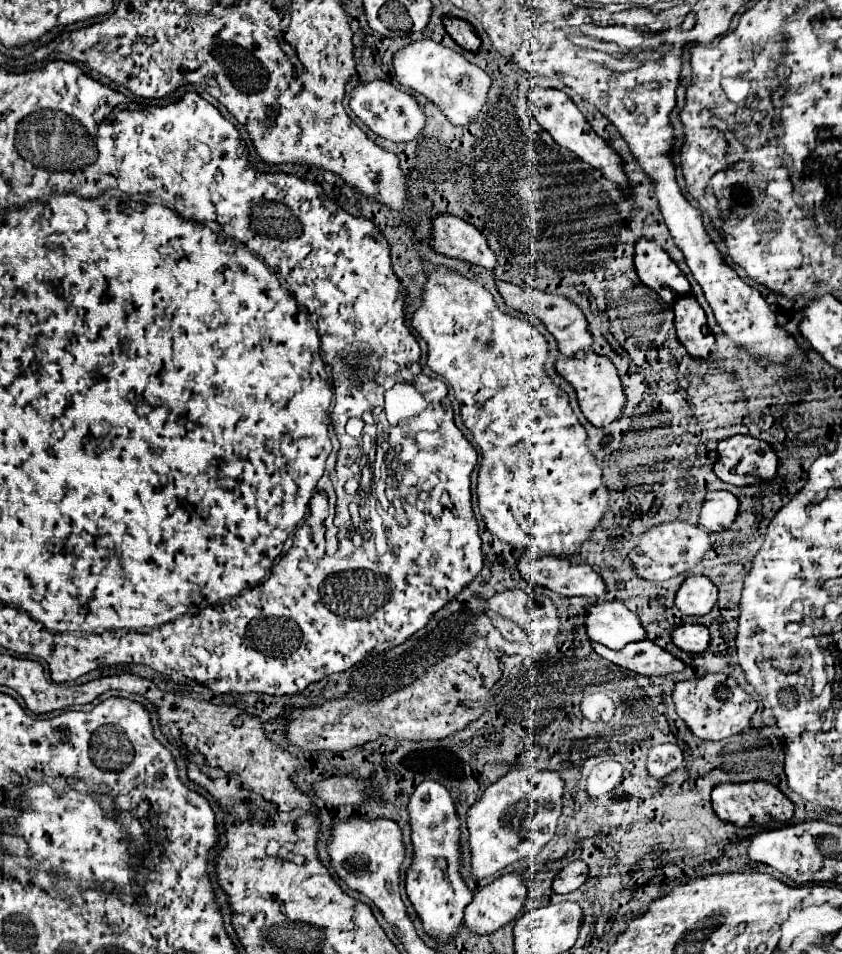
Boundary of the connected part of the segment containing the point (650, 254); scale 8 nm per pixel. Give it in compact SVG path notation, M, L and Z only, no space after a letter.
M636 240L634 266L642 284L656 290L664 302L672 304L680 296L690 294L690 282L664 252L664 248L654 240Z

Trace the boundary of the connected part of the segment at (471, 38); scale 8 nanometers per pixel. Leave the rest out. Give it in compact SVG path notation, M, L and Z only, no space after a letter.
M444 16L442 22L444 22L446 32L452 36L452 40L458 46L462 46L464 50L472 50L472 52L476 52L480 48L480 38L476 36L470 22L460 20L460 18L448 18L448 16Z

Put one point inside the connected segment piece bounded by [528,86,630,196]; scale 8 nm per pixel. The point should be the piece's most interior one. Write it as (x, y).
(556, 113)

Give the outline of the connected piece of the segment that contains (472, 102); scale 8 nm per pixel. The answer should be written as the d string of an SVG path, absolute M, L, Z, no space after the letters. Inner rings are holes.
M430 38L406 44L402 50L398 50L394 54L392 64L394 64L396 80L404 88L412 88L418 94L426 96L456 126L464 126L464 124L472 122L474 116L478 116L480 108L486 102L486 92L492 82L484 70L470 64L462 54L458 54Z

